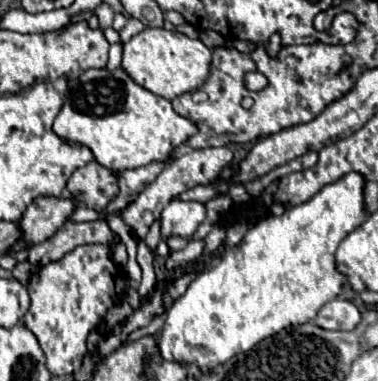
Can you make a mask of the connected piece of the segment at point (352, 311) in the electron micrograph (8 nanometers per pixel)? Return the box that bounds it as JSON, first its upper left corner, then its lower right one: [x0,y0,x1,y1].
[315,298,361,330]

